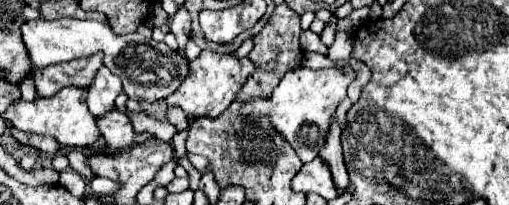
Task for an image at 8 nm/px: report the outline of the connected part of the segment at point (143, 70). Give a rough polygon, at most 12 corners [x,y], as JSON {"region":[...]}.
{"region":[[28,20],[36,68],[104,52],[134,100],[166,98],[188,60],[94,20]]}

